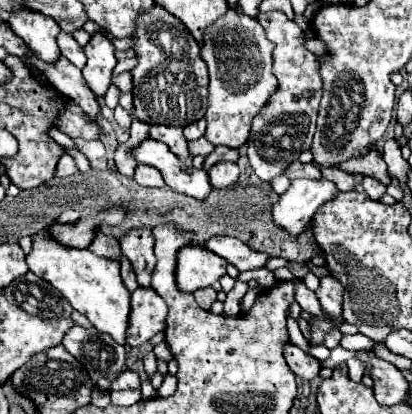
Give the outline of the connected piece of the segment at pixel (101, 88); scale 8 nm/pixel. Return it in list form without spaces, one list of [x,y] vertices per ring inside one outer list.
[[[92,33],[88,45],[84,47],[86,53],[86,67],[82,69],[82,75],[88,83],[88,87],[96,95],[106,95],[112,79],[112,69],[116,65],[114,57],[114,45],[100,33]]]

